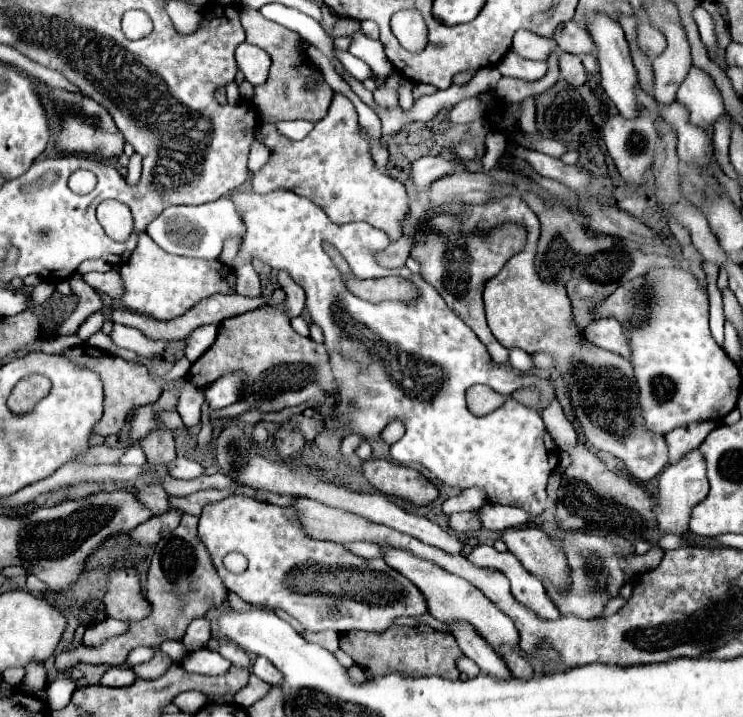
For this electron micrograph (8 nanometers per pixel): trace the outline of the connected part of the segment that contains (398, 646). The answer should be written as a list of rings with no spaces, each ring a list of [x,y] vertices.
[[[431,626],[421,628],[387,628],[381,634],[373,632],[345,632],[339,638],[339,648],[347,652],[357,666],[369,672],[369,678],[379,678],[391,672],[399,672],[409,678],[421,678],[421,676],[441,676],[447,680],[459,678],[457,660],[463,654],[457,654],[459,646],[449,632],[433,630]]]

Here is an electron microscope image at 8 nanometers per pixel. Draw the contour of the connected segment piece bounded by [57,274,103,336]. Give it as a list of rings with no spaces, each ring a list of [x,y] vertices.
[[[73,274],[73,276],[69,278],[69,286],[71,286],[71,290],[79,296],[79,304],[77,304],[77,308],[73,310],[73,314],[59,326],[57,336],[73,336],[73,334],[77,332],[77,328],[79,328],[91,314],[95,314],[95,312],[99,312],[99,310],[103,308],[103,302],[101,302],[101,298],[95,294],[95,290],[93,290],[89,284],[85,284],[83,280],[79,280],[77,274]]]

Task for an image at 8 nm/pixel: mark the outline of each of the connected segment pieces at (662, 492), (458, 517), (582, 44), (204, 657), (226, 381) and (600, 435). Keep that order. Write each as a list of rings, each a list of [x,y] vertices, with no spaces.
[[[699,450],[689,452],[679,464],[667,466],[661,476],[659,476],[659,492],[655,500],[655,518],[659,524],[659,530],[663,534],[677,534],[677,536],[687,536],[689,534],[689,518],[693,506],[705,498],[709,492],[709,482],[705,478],[705,460],[701,458]]]
[[[461,512],[461,514],[451,514],[449,518],[451,530],[463,534],[463,532],[473,532],[477,530],[477,516],[475,512]]]
[[[573,20],[559,24],[553,38],[557,40],[559,50],[563,50],[563,52],[577,54],[577,56],[595,54],[595,46],[593,46],[593,40],[589,38],[589,32]]]
[[[201,648],[197,652],[187,654],[187,658],[181,662],[181,666],[191,674],[205,674],[205,676],[221,676],[229,672],[231,662],[225,660],[219,652],[213,652],[209,648]]]
[[[229,375],[220,378],[204,390],[209,408],[225,408],[239,400],[239,375]]]
[[[511,194],[505,198],[491,200],[481,206],[477,220],[477,232],[489,232],[501,224],[519,224],[527,230],[527,242],[521,252],[511,256],[503,270],[493,276],[483,292],[487,324],[493,336],[505,348],[521,348],[527,354],[547,352],[557,356],[555,370],[561,376],[561,382],[571,398],[571,408],[581,424],[585,440],[597,450],[609,452],[623,460],[627,472],[641,482],[657,476],[669,462],[665,438],[653,438],[645,432],[641,414],[637,408],[637,394],[631,394],[635,388],[633,366],[619,354],[597,348],[585,340],[585,334],[575,326],[571,302],[561,284],[545,284],[537,278],[533,260],[539,238],[539,218],[525,206],[521,196]]]

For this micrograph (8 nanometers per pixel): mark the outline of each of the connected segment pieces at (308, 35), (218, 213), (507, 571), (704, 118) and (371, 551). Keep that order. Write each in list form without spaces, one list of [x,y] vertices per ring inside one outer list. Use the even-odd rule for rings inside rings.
[[[265,4],[261,6],[261,14],[269,20],[275,20],[277,24],[283,24],[291,30],[295,30],[301,38],[305,38],[307,42],[311,42],[313,46],[317,46],[331,62],[333,70],[343,76],[345,74],[345,68],[341,66],[341,62],[335,58],[335,52],[333,52],[333,40],[325,34],[325,30],[321,28],[321,24],[317,20],[313,20],[311,16],[299,12],[299,10],[293,10],[293,8],[287,8],[283,4]]]
[[[223,196],[215,202],[207,202],[201,206],[169,206],[149,224],[147,234],[155,240],[159,248],[169,254],[217,260],[223,248],[223,240],[229,236],[243,236],[243,226],[233,202]]]
[[[475,546],[467,560],[475,566],[489,566],[503,572],[511,582],[511,594],[543,620],[557,620],[561,612],[547,594],[543,582],[529,574],[511,552],[497,552],[493,546]]]
[[[691,66],[685,80],[679,86],[677,102],[685,104],[691,114],[691,122],[699,128],[713,126],[721,116],[721,92],[711,80],[711,76]]]
[[[353,542],[353,546],[345,546],[345,548],[349,548],[353,554],[363,556],[363,558],[383,558],[381,546],[373,546],[367,542]]]

